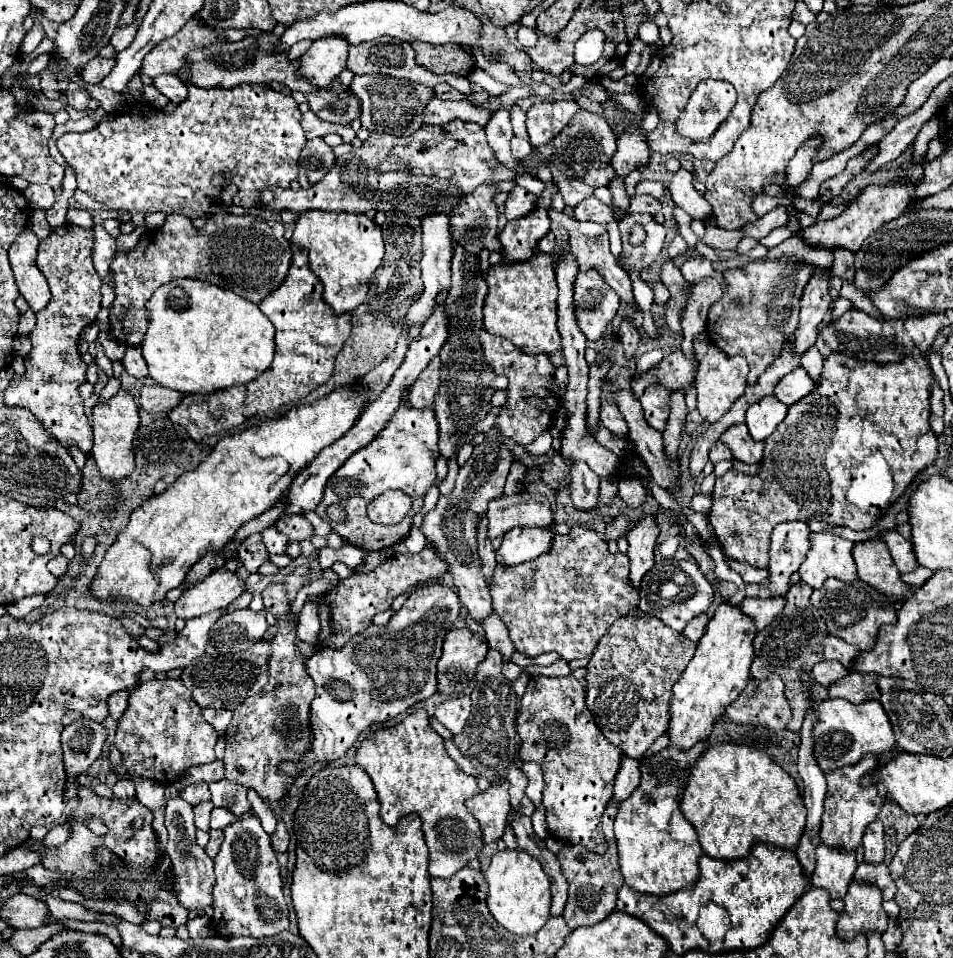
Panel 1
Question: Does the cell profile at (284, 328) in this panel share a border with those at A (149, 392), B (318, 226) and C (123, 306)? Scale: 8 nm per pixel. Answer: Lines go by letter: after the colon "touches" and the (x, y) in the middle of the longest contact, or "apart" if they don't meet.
A: touches (177, 405)
B: touches (319, 280)
C: touches (283, 279)

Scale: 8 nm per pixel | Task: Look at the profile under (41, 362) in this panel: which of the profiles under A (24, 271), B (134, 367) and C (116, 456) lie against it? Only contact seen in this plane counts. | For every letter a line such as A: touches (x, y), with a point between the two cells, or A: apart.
A: touches (44, 277)
B: apart
C: touches (92, 435)

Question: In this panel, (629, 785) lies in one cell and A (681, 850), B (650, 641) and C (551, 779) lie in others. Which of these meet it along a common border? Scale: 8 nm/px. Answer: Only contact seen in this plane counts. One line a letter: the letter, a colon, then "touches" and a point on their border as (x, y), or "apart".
A: touches (636, 788)
B: touches (631, 757)
C: touches (615, 777)

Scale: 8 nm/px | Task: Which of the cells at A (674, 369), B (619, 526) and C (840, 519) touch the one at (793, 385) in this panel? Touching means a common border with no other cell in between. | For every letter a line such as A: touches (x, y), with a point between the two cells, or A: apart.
A: apart
B: apart
C: touches (803, 397)

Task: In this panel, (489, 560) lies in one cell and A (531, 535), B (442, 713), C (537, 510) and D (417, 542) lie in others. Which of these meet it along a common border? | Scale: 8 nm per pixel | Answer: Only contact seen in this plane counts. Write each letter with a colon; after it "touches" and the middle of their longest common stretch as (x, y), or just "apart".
A: touches (495, 556)
B: apart
C: touches (487, 529)
D: apart

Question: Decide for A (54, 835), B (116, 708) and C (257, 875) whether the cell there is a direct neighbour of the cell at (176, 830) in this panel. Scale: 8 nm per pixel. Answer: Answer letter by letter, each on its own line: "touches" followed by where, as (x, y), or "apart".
A: apart
B: apart
C: touches (214, 884)

